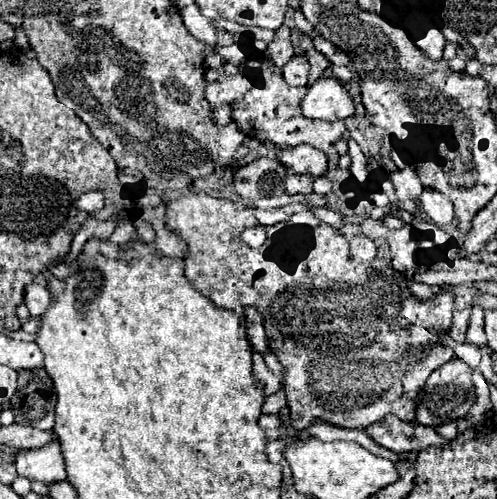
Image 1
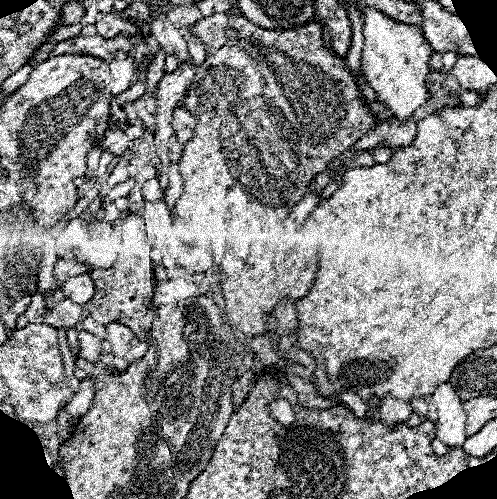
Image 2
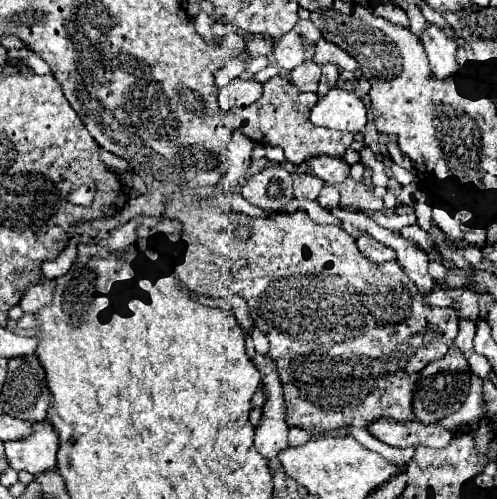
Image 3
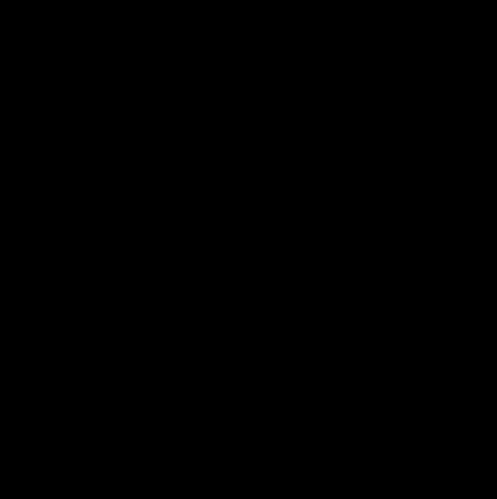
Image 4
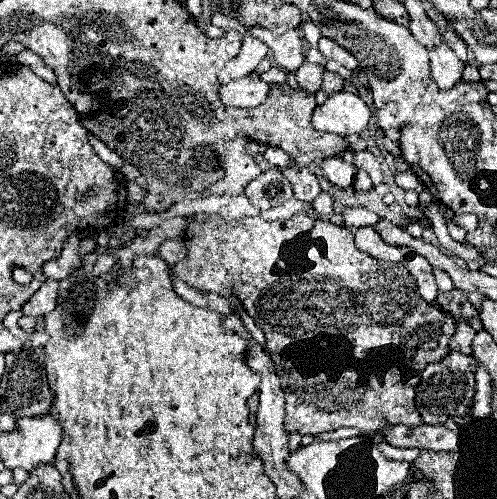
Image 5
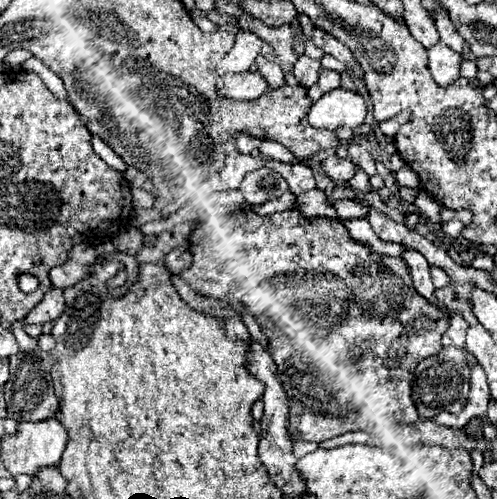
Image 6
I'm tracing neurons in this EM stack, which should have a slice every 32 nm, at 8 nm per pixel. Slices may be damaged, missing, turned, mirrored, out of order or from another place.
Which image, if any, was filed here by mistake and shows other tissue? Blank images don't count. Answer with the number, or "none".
none

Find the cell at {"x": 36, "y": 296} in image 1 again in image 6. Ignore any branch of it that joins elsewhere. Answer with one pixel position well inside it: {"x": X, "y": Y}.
{"x": 52, "y": 305}

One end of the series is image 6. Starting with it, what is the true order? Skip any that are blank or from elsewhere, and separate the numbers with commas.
6, 5, 3, 2, 1

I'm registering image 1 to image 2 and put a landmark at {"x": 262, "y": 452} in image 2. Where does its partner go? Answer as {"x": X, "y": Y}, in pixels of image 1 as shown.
{"x": 63, "y": 166}

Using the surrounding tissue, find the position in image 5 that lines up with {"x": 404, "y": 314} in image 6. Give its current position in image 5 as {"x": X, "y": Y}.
{"x": 409, "y": 320}

